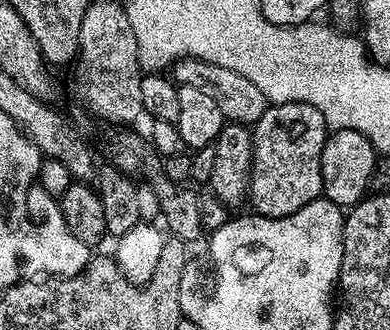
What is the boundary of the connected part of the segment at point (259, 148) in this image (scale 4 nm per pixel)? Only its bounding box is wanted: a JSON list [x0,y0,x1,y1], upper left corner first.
[248,103,327,217]

